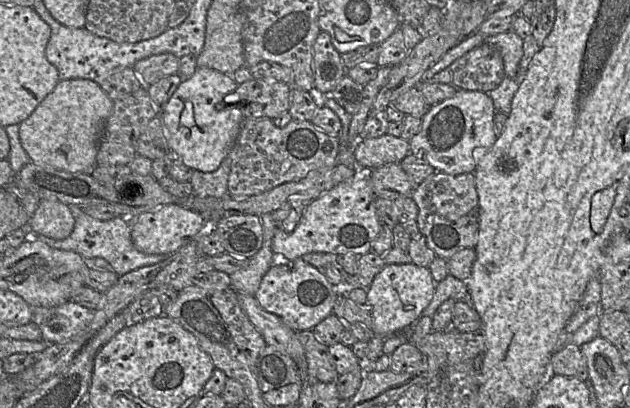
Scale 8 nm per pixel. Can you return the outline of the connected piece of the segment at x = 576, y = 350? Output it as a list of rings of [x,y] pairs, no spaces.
[[[569,344],[553,354],[550,372],[555,375],[577,377],[582,381],[589,380],[586,357],[580,347],[573,344]]]

